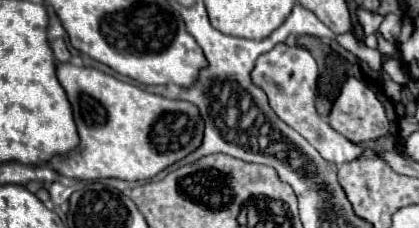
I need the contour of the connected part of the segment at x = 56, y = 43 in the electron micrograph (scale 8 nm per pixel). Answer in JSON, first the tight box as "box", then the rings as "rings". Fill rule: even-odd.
{"box":[49,39,71,63],"rings":[[[53,39],[53,41],[49,41],[49,45],[51,45],[51,51],[53,51],[53,55],[55,55],[57,61],[61,61],[61,63],[69,61],[71,55],[69,55],[69,49],[67,49],[67,45],[65,45],[63,39]]]}

